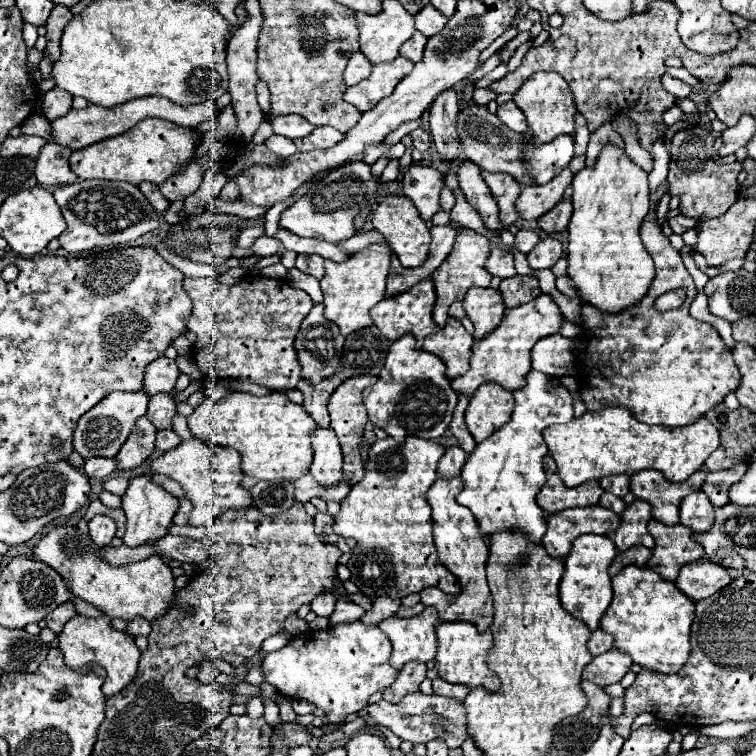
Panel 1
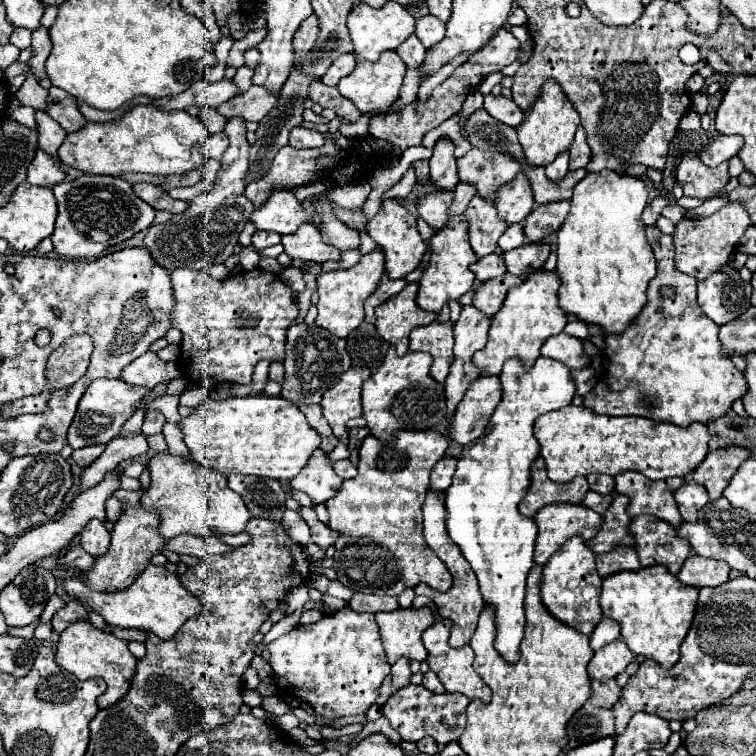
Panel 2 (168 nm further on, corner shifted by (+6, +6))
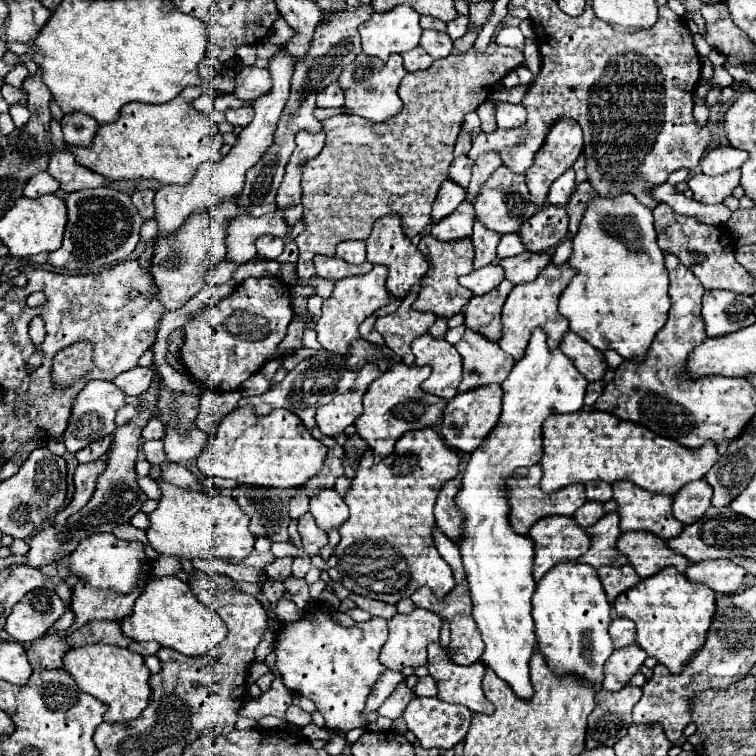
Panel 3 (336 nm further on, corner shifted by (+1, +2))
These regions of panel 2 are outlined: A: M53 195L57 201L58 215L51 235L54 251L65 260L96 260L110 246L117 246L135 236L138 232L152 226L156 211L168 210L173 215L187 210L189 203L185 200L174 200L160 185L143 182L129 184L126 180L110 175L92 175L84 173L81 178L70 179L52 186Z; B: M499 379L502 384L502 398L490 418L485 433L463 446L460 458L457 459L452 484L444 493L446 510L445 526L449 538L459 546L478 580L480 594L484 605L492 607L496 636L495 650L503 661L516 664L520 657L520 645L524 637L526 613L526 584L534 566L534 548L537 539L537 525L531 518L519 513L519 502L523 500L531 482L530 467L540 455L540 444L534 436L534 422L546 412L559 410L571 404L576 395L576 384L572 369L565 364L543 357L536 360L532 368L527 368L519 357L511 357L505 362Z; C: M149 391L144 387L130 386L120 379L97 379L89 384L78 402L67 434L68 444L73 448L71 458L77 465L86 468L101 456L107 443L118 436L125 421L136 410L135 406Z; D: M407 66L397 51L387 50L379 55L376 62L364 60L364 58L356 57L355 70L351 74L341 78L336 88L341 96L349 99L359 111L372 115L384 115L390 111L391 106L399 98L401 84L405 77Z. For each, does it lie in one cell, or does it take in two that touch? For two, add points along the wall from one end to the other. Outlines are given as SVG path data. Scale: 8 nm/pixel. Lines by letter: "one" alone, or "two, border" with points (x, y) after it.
A: two, border (132, 185), (132, 191), (156, 210)
B: one
C: two, border (105, 445), (103, 443), (95, 443), (73, 450)
D: one

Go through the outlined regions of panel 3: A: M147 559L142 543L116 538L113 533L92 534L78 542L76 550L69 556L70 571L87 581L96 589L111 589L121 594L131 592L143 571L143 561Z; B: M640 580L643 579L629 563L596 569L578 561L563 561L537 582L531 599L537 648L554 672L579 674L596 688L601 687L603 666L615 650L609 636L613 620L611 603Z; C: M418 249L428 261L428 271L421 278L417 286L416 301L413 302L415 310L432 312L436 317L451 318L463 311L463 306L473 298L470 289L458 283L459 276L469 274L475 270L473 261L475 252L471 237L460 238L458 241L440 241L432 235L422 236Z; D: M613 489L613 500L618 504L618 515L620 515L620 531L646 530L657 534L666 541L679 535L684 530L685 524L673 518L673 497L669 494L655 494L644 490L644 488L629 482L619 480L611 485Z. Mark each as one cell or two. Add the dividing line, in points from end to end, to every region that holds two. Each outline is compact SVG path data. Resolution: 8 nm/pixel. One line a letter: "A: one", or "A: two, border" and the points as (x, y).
A: one
B: two, border (597, 569), (597, 576), (601, 581), (606, 599), (610, 603)
C: one
D: one

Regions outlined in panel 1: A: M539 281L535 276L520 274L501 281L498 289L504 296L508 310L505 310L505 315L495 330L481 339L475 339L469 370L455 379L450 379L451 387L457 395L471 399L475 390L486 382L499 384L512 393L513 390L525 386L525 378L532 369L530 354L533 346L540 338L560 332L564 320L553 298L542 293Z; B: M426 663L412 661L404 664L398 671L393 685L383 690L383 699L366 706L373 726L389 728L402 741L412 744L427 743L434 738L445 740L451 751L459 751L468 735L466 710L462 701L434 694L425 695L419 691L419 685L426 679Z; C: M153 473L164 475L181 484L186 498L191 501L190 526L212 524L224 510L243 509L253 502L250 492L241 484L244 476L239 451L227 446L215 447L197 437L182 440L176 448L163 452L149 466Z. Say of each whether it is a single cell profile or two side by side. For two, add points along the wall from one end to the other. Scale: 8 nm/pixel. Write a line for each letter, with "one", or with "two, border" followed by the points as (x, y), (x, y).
A: two, border (541, 292), (534, 299), (508, 309)
B: two, border (418, 691), (408, 693), (396, 703), (382, 700)
C: one

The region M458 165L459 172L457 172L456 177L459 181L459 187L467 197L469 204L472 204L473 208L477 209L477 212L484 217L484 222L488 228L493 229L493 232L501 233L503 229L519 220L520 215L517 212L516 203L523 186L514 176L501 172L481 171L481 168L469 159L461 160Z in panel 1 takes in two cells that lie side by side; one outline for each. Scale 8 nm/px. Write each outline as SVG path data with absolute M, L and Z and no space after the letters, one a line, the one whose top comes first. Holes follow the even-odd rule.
M469 159L461 160L458 165L459 172L457 172L456 177L469 204L472 204L473 208L481 213L488 228L493 229L493 232L501 233L506 226L499 219L497 201L494 200L487 183L481 176L481 168Z
M483 170L481 176L487 183L494 200L497 201L501 223L508 227L517 222L520 215L516 203L523 186L511 174Z

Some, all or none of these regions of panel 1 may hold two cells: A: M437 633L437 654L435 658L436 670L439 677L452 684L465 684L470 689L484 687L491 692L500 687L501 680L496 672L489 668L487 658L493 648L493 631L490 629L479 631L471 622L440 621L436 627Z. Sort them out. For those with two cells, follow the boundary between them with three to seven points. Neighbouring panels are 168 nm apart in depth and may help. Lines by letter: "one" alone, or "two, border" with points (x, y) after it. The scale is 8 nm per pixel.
A: one

